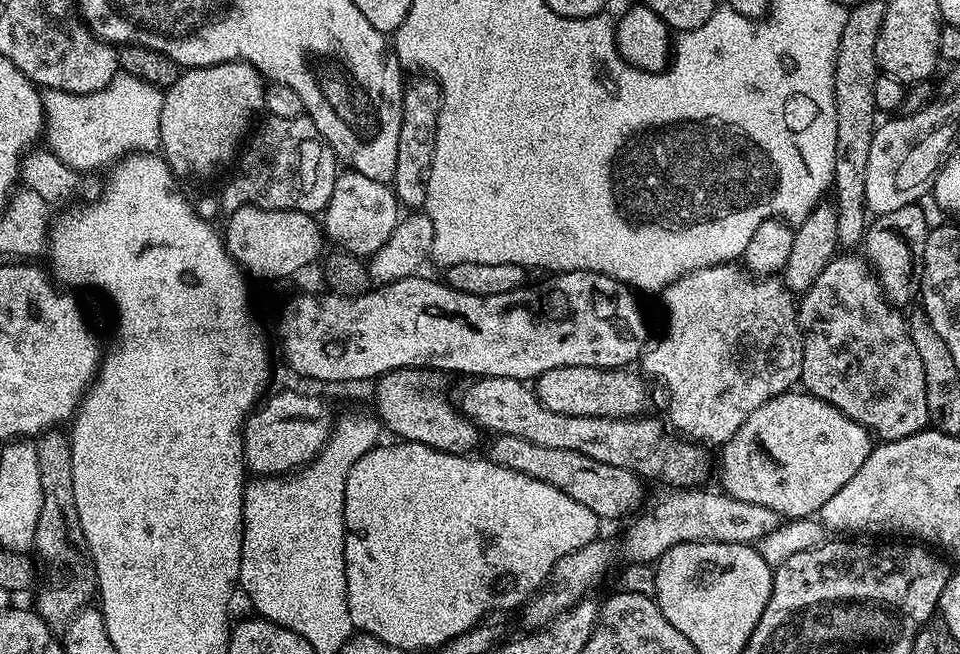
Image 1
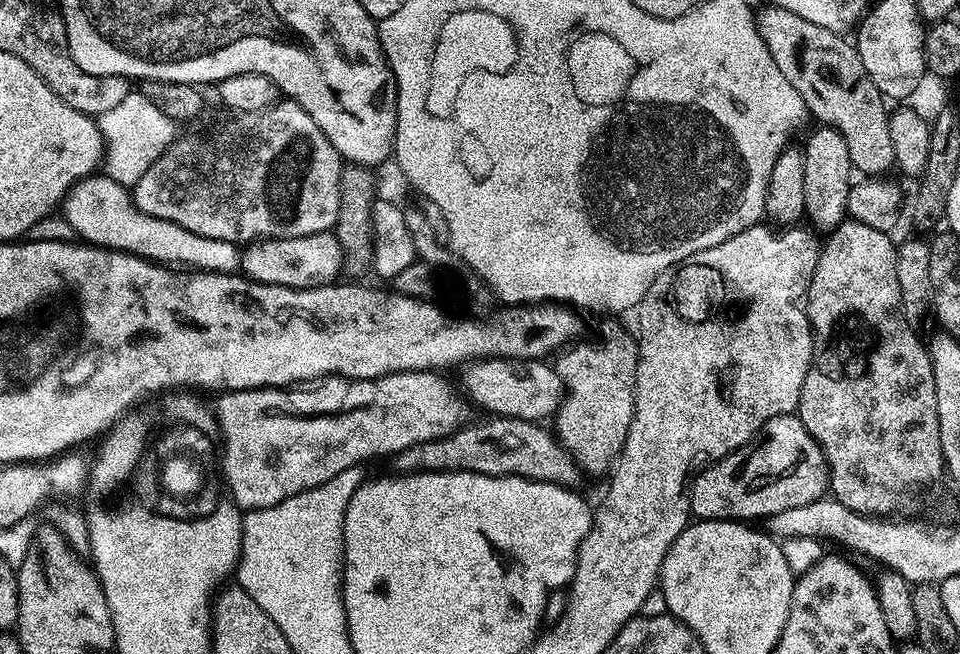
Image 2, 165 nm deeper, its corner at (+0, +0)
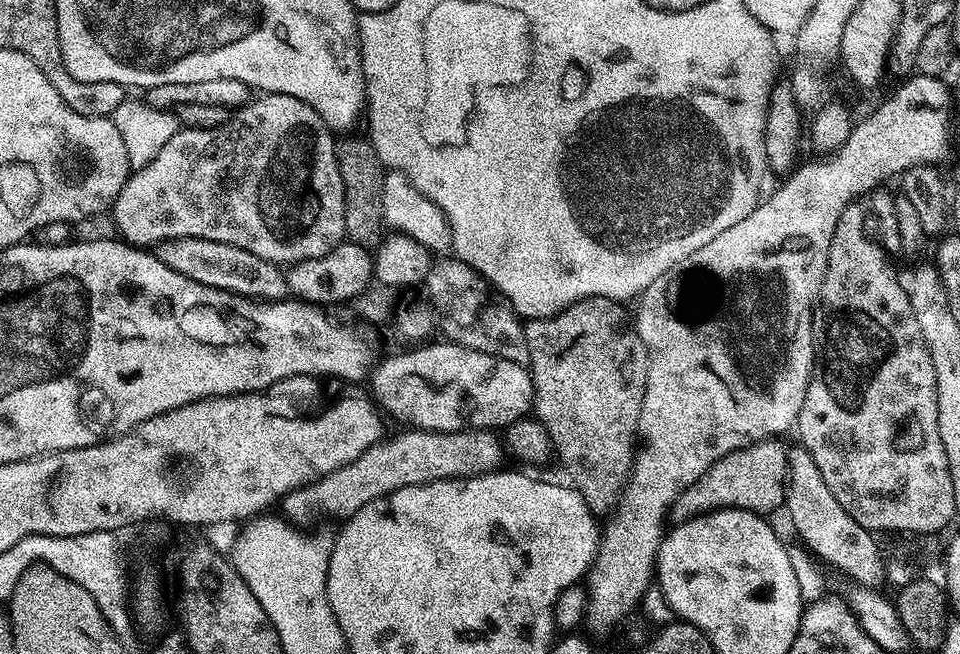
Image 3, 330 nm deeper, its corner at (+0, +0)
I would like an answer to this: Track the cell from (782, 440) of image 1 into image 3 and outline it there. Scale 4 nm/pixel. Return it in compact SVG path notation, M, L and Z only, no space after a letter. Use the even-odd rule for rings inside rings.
M779 439L762 440L759 444L751 444L748 448L739 448L730 454L726 454L694 486L686 486L682 494L670 509L670 520L673 525L685 524L687 520L692 520L696 516L704 516L708 512L719 512L722 508L745 508L747 512L757 514L769 514L779 509L784 503L784 489L786 487L786 475L788 473L788 461L785 445L780 445Z

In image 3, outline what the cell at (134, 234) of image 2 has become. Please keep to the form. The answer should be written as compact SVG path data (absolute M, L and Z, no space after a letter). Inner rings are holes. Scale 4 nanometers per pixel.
M210 239L171 240L161 245L158 255L172 270L200 285L236 292L261 302L277 302L290 294L287 273L279 265L229 243L211 242Z

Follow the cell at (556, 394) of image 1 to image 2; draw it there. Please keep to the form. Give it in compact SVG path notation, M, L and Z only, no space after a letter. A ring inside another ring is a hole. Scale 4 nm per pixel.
M543 359L538 360L483 360L476 362L467 369L468 388L472 394L471 399L478 400L482 407L492 411L500 418L509 420L534 420L544 422L559 409L565 395L566 389L555 367Z

